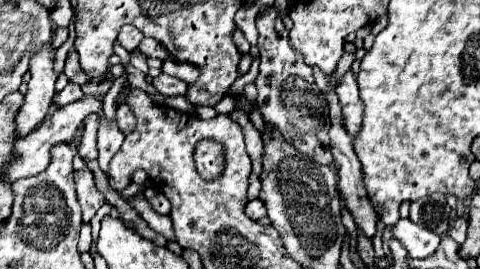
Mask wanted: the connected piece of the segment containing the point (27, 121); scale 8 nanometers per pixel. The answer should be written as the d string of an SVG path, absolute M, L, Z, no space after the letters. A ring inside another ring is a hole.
M48 41L36 57L30 61L30 75L32 79L28 81L28 93L24 99L24 105L16 117L18 125L18 137L28 135L30 131L38 129L40 123L44 121L52 99L54 99L54 85L56 85L56 75L54 75L54 49L50 49Z

